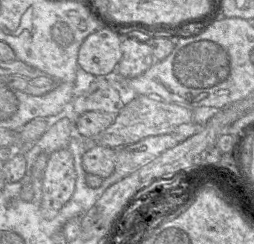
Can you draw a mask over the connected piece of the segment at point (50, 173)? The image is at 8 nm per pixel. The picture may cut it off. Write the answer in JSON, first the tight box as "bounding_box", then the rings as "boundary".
{"bounding_box":[41,148,76,219],"boundary":[[[68,148],[53,152],[47,162],[42,182],[41,215],[53,219],[72,198],[76,186],[73,155]]]}

